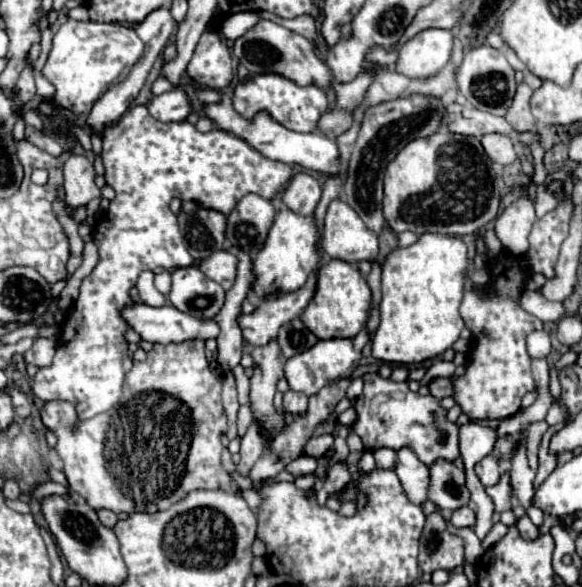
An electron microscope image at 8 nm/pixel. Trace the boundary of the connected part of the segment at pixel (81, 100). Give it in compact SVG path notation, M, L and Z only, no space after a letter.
M69 19L59 27L53 37L53 49L47 57L41 75L55 87L51 97L41 97L37 111L45 117L53 117L57 111L67 109L75 117L89 113L91 105L113 85L127 79L131 67L143 55L143 41L133 29L115 27L111 23L97 21L73 21Z

